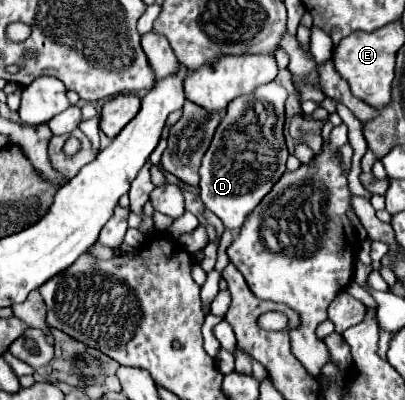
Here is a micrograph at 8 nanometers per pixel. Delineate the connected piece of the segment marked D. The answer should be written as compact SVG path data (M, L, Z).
M278 82L258 86L252 94L234 98L228 104L228 112L216 128L214 140L200 166L200 198L204 206L214 212L226 228L238 232L246 216L258 206L258 202L272 190L278 178L286 170L288 148L284 142L284 102L288 98L286 88Z

